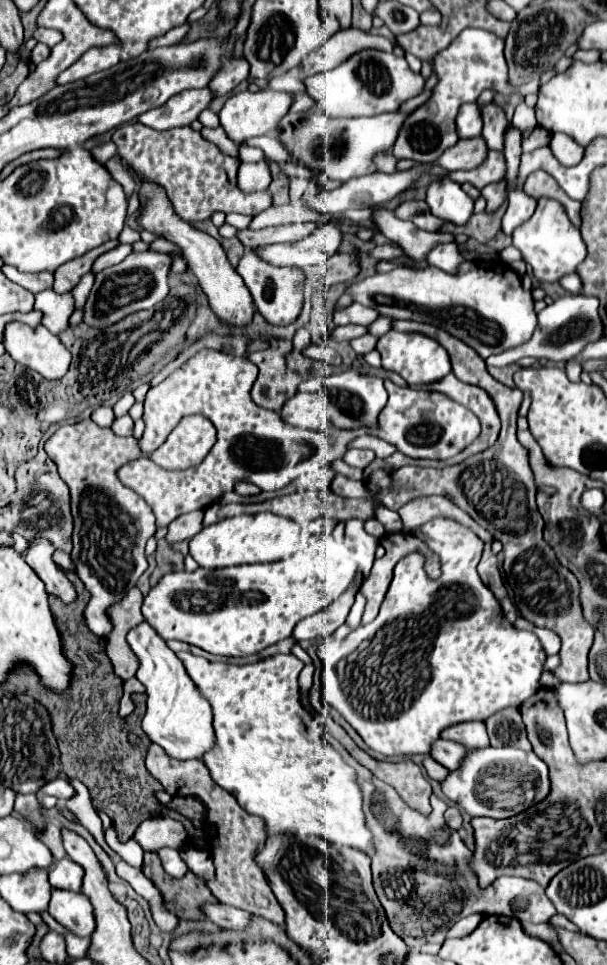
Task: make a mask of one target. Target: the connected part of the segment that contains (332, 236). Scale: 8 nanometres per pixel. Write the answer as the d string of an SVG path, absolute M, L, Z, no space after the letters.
M329 223L297 243L259 245L259 249L249 249L249 251L259 253L259 257L271 265L301 269L327 261L331 255L335 255L339 243L341 243L341 231L337 229L337 225Z

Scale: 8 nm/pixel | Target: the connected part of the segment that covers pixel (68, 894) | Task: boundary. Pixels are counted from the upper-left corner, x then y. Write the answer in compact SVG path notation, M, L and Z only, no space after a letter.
M51 889L49 915L79 937L91 937L95 929L93 907L83 893L67 889Z

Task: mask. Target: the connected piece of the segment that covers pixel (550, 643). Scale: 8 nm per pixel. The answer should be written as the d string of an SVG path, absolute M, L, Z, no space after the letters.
M517 617L514 626L520 629L522 628L522 625L523 629L529 629L529 631L533 631L533 633L539 637L539 641L541 641L541 645L547 655L555 655L555 653L559 653L561 639L557 637L557 634L554 631L536 627L523 617Z

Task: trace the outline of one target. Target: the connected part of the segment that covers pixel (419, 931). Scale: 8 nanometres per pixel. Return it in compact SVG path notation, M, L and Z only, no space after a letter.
M331 739L329 745L339 749L343 759L357 769L365 799L367 825L373 833L377 851L371 865L373 885L387 911L391 929L399 937L405 937L407 945L419 947L421 943L443 943L449 927L471 913L497 913L519 921L541 923L535 925L535 937L543 941L557 941L557 933L549 923L545 923L555 913L555 905L549 897L545 897L545 889L537 881L523 877L499 877L493 885L481 891L477 873L473 873L471 867L471 853L457 831L447 827L441 835L443 839L435 839L435 829L425 815L405 805L391 785L373 777L369 769L357 761L351 761L353 757L335 739Z

